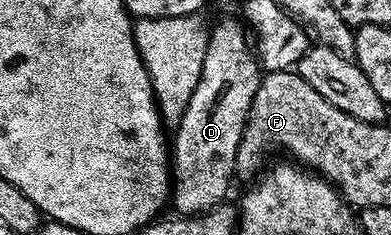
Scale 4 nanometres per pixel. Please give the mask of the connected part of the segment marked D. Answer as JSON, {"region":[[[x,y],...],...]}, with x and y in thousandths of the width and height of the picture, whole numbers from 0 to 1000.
{"region":[[[606,77],[598,81],[568,81],[550,115],[535,119],[532,145],[537,170],[527,196],[527,221],[522,226],[522,294],[512,311],[512,345],[501,362],[501,379],[491,396],[491,430],[481,430],[481,447],[471,464],[471,498],[455,523],[450,553],[440,574],[440,881],[445,881],[458,919],[465,923],[506,923],[517,902],[537,898],[560,864],[570,860],[581,843],[578,830],[588,813],[588,774],[601,774],[604,732],[598,706],[604,702],[604,651],[614,634],[614,583],[624,566],[629,545],[629,502],[634,481],[645,464],[645,413],[655,413],[655,379],[665,362],[665,345],[673,328],[673,306],[660,281],[660,238],[652,204],[645,196],[642,170],[634,162],[634,132],[627,111]]]}

